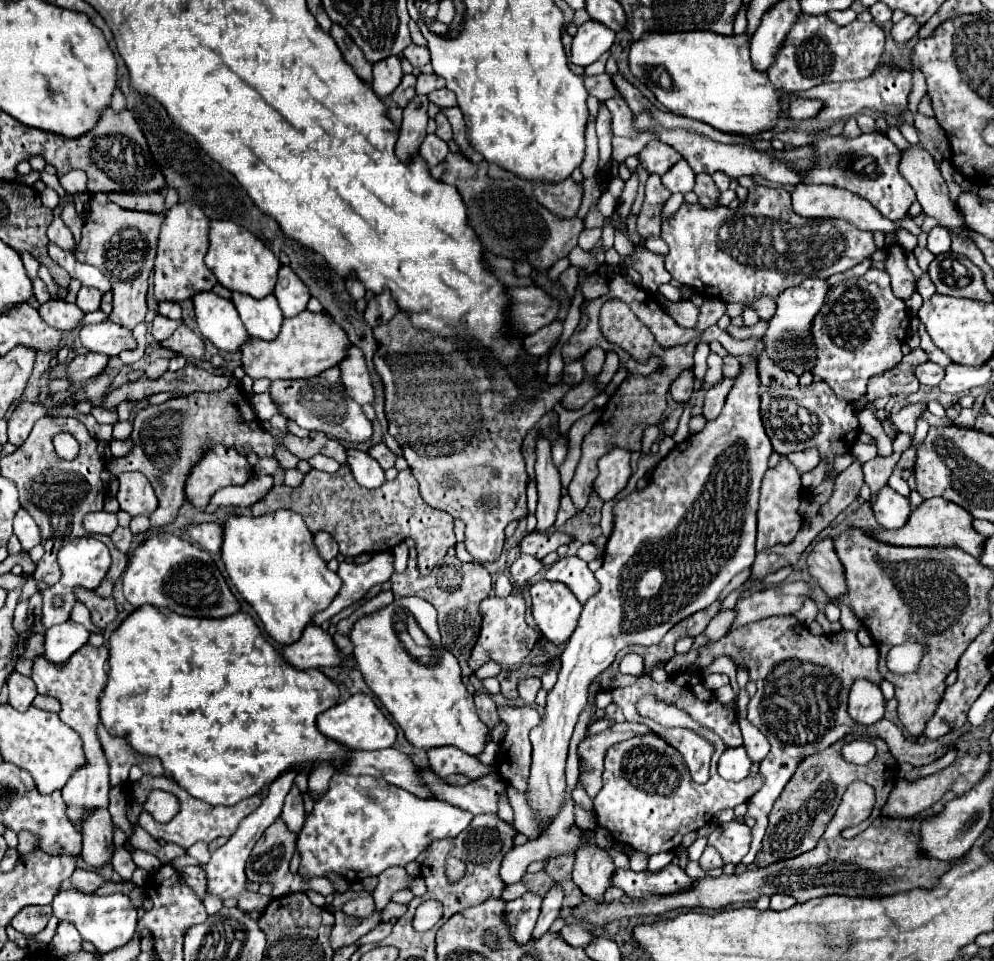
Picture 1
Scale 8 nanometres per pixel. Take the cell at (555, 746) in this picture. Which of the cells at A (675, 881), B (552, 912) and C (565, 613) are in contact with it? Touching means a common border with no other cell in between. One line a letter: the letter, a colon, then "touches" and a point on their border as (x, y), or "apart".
A: apart
B: apart
C: touches (577, 621)

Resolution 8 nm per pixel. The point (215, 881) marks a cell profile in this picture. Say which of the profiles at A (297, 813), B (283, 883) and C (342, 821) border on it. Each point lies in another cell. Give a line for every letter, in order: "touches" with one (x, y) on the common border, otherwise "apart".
A: touches (284, 799)
B: touches (254, 845)
C: apart

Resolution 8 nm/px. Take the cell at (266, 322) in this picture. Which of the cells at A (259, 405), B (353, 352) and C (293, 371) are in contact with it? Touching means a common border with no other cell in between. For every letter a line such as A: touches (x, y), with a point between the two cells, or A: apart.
A: apart
B: apart
C: touches (272, 337)

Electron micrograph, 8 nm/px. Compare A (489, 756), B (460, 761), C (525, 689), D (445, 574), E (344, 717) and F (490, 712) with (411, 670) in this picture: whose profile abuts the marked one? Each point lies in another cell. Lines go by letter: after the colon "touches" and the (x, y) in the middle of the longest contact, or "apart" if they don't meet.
A: touches (483, 748)
B: touches (454, 746)
C: apart
D: touches (438, 627)
E: touches (378, 703)
F: touches (478, 715)

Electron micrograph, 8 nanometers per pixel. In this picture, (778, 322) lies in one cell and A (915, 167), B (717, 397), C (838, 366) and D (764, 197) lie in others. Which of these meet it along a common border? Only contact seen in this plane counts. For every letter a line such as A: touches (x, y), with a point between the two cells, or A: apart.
A: apart
B: apart
C: touches (809, 329)
D: touches (800, 283)

